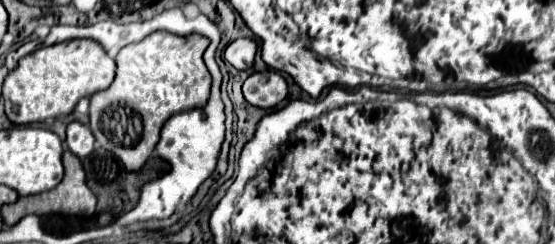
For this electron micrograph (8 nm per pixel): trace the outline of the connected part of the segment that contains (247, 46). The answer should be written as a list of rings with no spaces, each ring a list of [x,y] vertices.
[[[235,39],[225,49],[225,59],[233,67],[237,67],[239,71],[251,69],[253,67],[253,59],[255,59],[255,51],[257,51],[257,45],[255,45],[253,39]]]

